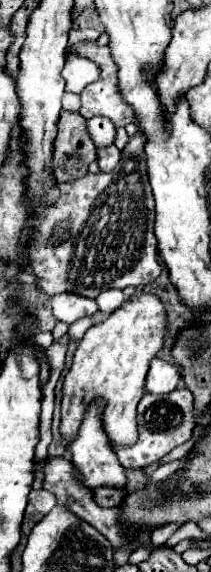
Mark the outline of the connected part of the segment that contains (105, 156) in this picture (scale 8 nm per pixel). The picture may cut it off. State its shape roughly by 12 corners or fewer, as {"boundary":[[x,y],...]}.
{"boundary":[[116,146],[98,148],[98,166],[110,172],[120,164]]}

